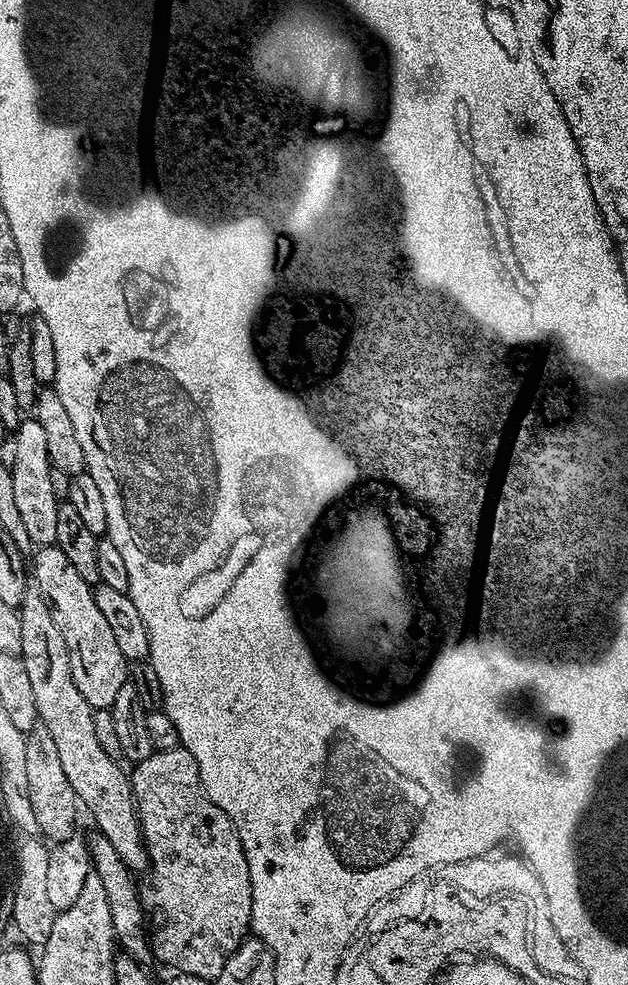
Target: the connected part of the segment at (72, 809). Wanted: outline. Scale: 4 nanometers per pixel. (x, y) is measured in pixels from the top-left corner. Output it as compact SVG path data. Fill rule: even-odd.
M41 723L35 724L23 737L24 740L24 772L22 779L26 782L30 807L34 810L39 835L45 841L55 842L70 838L77 831L76 808L78 801L74 794L74 786L70 786L70 778L62 771L62 762L58 758L58 749L50 730Z

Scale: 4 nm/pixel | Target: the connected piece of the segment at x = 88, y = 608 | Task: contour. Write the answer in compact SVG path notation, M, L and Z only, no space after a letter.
M40 546L35 549L30 560L30 576L46 598L48 609L50 614L54 614L58 630L62 630L62 642L66 642L66 650L70 654L70 674L74 678L74 686L78 686L82 698L86 698L92 709L111 708L114 698L118 698L118 690L122 690L122 686L129 683L130 662L122 654L102 610L98 610L98 602L94 602L93 585L88 584L86 578L78 574L78 570L74 570L74 562L70 562L70 558L66 558L63 550L55 546Z

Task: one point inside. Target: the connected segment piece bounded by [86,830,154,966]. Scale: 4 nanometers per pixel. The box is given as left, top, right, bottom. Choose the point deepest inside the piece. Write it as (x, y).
(127, 916)

